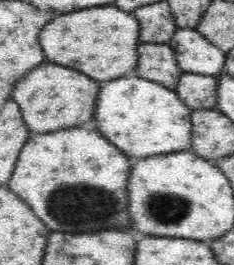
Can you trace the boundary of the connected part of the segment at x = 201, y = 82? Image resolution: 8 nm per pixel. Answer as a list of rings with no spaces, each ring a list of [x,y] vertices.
[[[183,71],[174,90],[189,109],[215,109],[217,106],[217,78]]]

